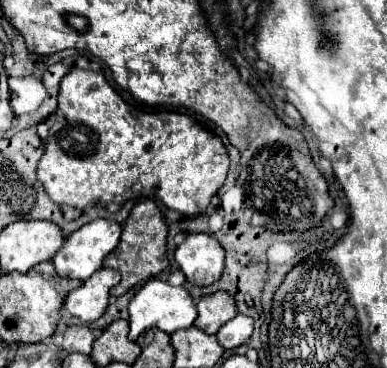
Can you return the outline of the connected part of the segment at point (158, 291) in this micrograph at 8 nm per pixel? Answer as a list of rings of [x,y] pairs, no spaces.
[[[149,279],[131,299],[129,303],[129,339],[135,341],[143,331],[151,329],[151,327],[159,327],[165,333],[175,333],[179,329],[189,329],[193,325],[193,321],[197,319],[197,307],[193,297],[189,295],[189,291],[185,287],[173,287],[167,281],[159,281],[159,279]]]

